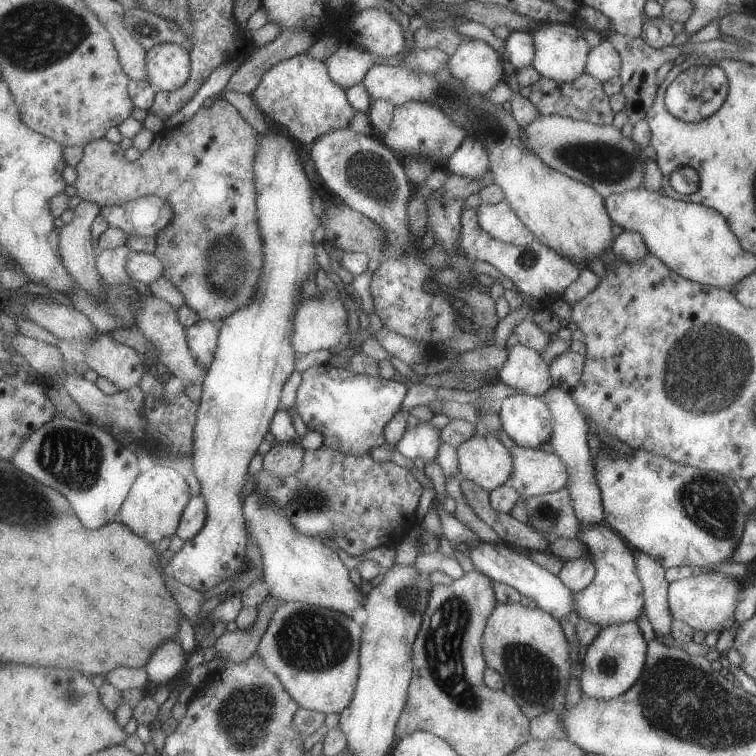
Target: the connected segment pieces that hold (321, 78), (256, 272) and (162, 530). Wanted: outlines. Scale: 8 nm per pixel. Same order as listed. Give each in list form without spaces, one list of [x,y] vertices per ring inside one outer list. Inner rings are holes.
[[[302,53],[272,68],[252,95],[268,118],[304,144],[314,144],[328,132],[349,129],[359,111],[352,104],[348,90],[332,78],[327,61],[320,61],[309,53]]]
[[[224,96],[216,97],[214,104],[208,110],[202,110],[190,120],[186,122],[183,127],[176,128],[176,130],[164,129],[162,132],[158,132],[154,139],[152,146],[142,152],[141,157],[137,161],[130,162],[126,158],[126,148],[120,143],[113,143],[108,138],[104,137],[100,140],[92,141],[86,147],[86,154],[82,159],[82,162],[78,165],[78,182],[76,184],[77,194],[83,200],[90,200],[90,202],[100,202],[100,206],[114,206],[123,205],[130,201],[148,197],[148,196],[160,196],[164,200],[168,200],[174,210],[176,210],[176,216],[174,216],[174,222],[169,224],[160,234],[157,236],[159,241],[158,250],[156,254],[162,260],[166,266],[166,279],[172,281],[175,286],[185,295],[186,303],[198,313],[203,320],[214,320],[214,322],[222,322],[226,318],[236,314],[242,308],[246,308],[248,304],[255,299],[256,294],[259,292],[260,280],[263,278],[264,272],[264,260],[267,258],[267,244],[264,242],[263,228],[260,228],[260,209],[259,209],[259,188],[256,188],[256,154],[260,150],[260,131],[256,130],[244,115],[228,98]]]
[[[157,463],[140,476],[119,519],[146,540],[157,544],[160,540],[172,538],[177,534],[193,495],[188,479],[180,470],[172,468],[171,464]]]

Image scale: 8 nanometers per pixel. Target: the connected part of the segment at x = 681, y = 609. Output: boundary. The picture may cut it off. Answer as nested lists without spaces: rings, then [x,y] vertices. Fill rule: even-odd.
[[[706,573],[689,576],[668,585],[668,602],[674,621],[684,621],[695,631],[722,632],[729,620],[734,620],[736,606],[740,602],[740,579],[722,573]]]

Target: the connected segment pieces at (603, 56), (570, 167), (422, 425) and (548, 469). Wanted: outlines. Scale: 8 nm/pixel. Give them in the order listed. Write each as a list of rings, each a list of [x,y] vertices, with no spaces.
[[[606,40],[590,50],[586,63],[586,73],[600,80],[604,84],[611,78],[619,76],[621,69],[621,56],[618,50]]]
[[[542,114],[520,128],[524,131],[524,144],[546,166],[591,186],[604,198],[643,186],[645,155],[636,150],[636,143],[624,133],[624,129],[613,124],[595,125],[570,117]]]
[[[420,421],[416,426],[407,426],[402,439],[394,447],[413,461],[422,458],[425,464],[437,458],[438,448],[442,444],[440,430],[434,428],[430,421]]]
[[[516,444],[508,450],[512,454],[509,483],[522,499],[556,492],[568,484],[566,463],[556,453]]]

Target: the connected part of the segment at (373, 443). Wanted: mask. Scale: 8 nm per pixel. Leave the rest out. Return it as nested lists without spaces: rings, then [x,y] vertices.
[[[324,364],[303,373],[297,410],[308,428],[324,433],[326,446],[340,452],[370,455],[370,450],[384,445],[384,426],[400,410],[408,386],[393,379],[356,374],[345,367]]]

